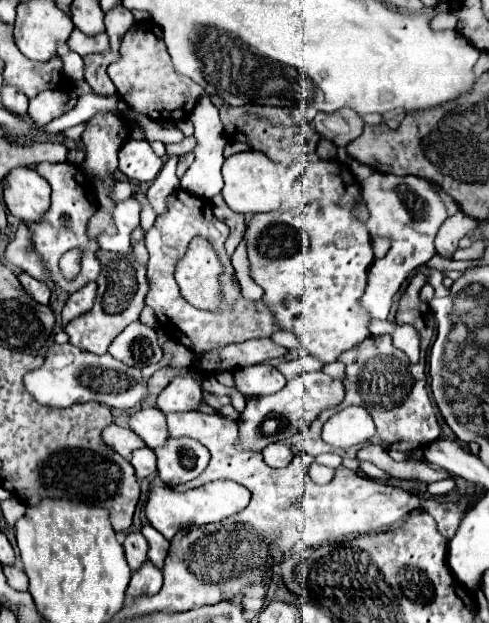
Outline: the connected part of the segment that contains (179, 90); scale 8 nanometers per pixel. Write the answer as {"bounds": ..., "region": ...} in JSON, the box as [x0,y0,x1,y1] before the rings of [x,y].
{"bounds":[108,21,204,121],"region":[[[138,21],[142,25],[132,27],[120,45],[120,59],[108,67],[108,75],[116,85],[122,99],[138,113],[148,115],[154,121],[178,121],[192,113],[198,97],[204,89],[190,77],[174,71],[172,59],[162,39],[162,29],[152,21]]]}

